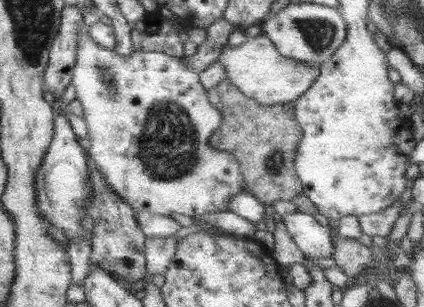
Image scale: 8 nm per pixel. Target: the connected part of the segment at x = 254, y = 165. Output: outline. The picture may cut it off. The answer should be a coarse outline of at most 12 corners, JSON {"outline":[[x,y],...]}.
{"outline":[[228,79],[211,145],[237,156],[246,190],[293,201],[303,129],[295,103],[267,106]]}

